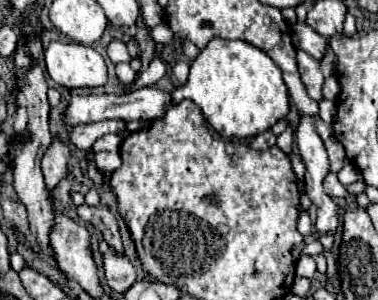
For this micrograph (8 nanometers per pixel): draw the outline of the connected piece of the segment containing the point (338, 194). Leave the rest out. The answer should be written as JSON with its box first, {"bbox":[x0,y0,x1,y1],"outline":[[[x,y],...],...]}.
{"bbox":[323,172,349,198],"outline":[[[329,172],[329,174],[325,176],[323,188],[325,188],[325,194],[331,196],[331,198],[347,198],[347,196],[349,196],[349,192],[345,190],[345,186],[339,184],[337,174],[333,174],[333,172]]]}

